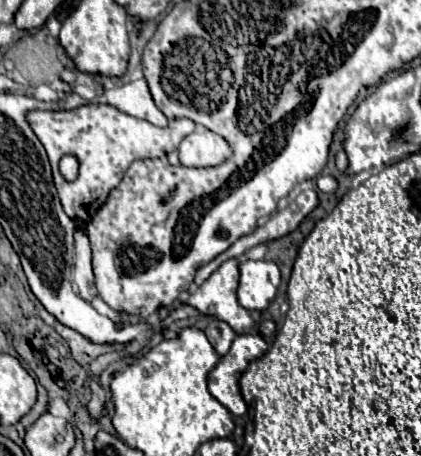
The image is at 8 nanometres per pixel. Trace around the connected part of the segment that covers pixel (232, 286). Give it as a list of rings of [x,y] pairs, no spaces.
[[[228,259],[228,261],[224,261],[224,263],[204,281],[204,285],[200,285],[194,293],[183,291],[181,293],[182,301],[181,298],[179,298],[170,308],[159,307],[157,314],[160,319],[164,319],[168,316],[170,310],[184,303],[196,307],[196,309],[198,309],[200,313],[204,313],[204,315],[214,315],[214,317],[226,321],[236,333],[250,331],[250,329],[260,321],[260,313],[258,313],[258,311],[248,311],[248,309],[244,309],[244,307],[238,303],[238,299],[236,299],[236,289],[238,289],[238,279],[240,279],[238,263],[240,263],[240,259]]]

